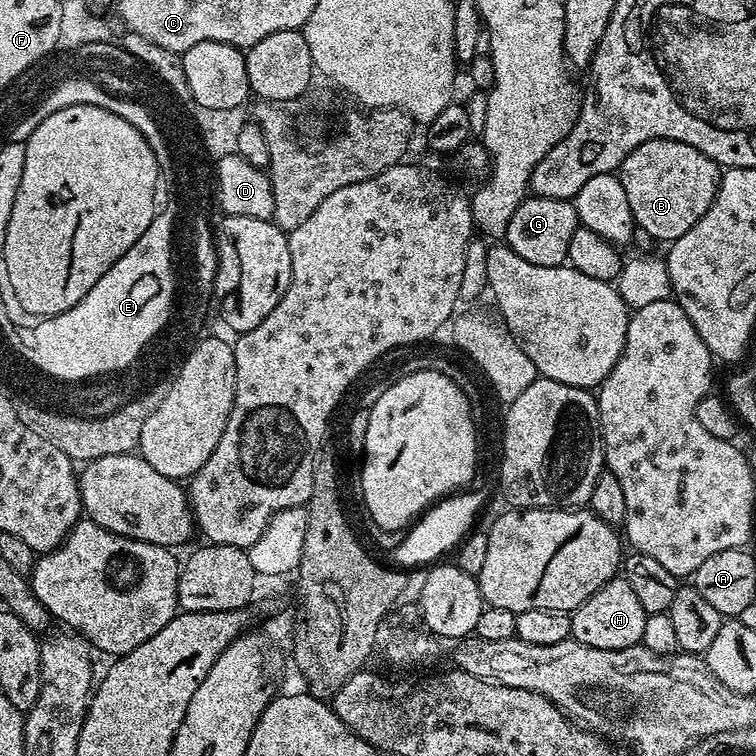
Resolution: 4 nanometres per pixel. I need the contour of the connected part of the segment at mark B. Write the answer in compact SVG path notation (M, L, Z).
M651 140L642 142L642 146L620 163L618 175L637 229L656 240L671 242L682 238L682 234L686 234L686 230L710 210L720 185L722 169L706 158L702 150L686 146L686 142Z

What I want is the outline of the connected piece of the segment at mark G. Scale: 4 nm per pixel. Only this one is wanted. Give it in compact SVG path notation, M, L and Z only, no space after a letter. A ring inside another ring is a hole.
M535 194L529 195L514 210L514 218L508 223L506 244L521 258L537 266L558 267L568 259L570 238L574 238L577 228L581 227L572 200L546 198Z

